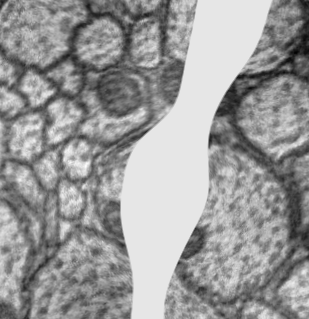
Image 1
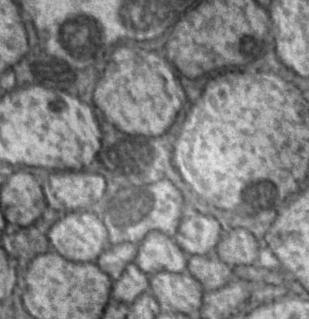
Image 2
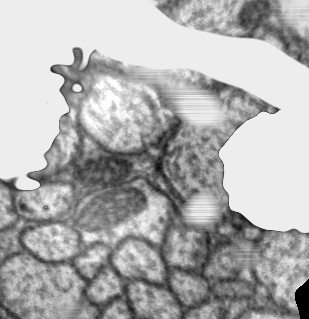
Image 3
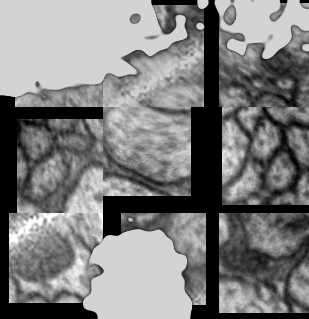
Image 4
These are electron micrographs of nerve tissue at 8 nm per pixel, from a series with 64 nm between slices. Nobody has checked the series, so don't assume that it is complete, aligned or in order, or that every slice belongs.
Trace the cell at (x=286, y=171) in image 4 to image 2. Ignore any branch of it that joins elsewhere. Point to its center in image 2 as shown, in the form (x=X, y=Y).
(x=143, y=314)

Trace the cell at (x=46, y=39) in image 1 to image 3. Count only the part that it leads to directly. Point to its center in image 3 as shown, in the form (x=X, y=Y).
(x=44, y=295)

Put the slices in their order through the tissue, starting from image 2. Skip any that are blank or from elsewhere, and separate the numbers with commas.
2, 1, 3, 4

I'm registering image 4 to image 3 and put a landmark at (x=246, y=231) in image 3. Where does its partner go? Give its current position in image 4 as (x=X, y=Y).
(x=280, y=82)

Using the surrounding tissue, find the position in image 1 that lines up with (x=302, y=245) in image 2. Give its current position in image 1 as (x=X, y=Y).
(x=81, y=261)

